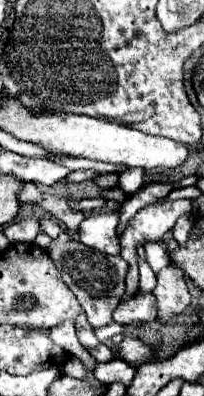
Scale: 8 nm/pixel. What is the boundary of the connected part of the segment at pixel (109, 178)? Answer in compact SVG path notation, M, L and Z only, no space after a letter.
M101 173L101 175L95 175L93 177L93 183L97 183L99 187L115 187L119 183L119 175L117 173Z

